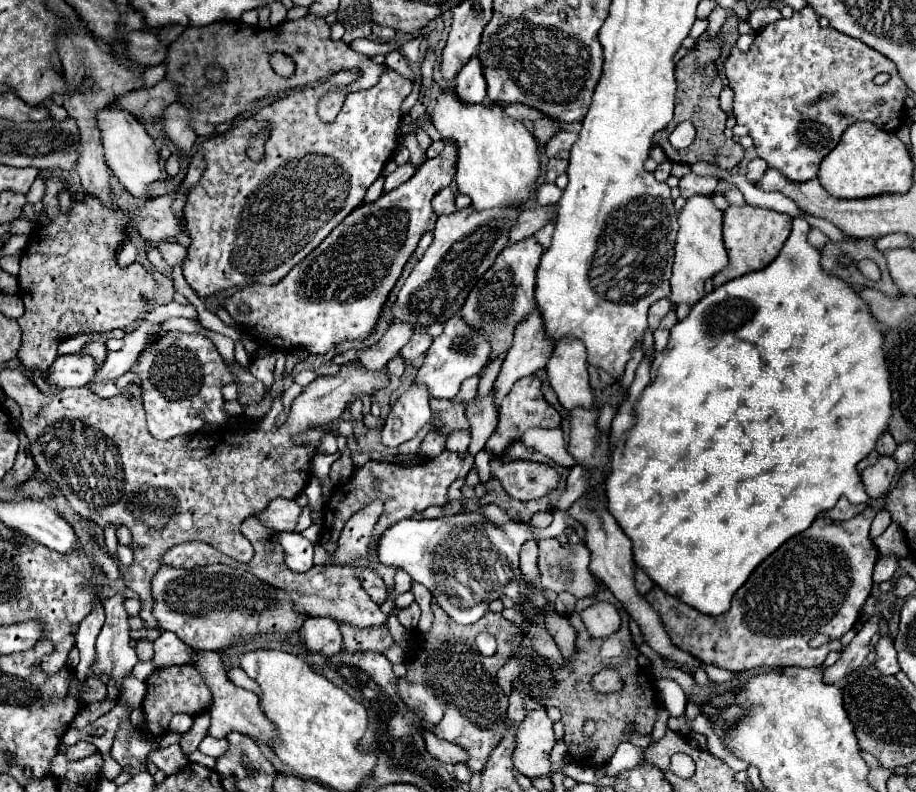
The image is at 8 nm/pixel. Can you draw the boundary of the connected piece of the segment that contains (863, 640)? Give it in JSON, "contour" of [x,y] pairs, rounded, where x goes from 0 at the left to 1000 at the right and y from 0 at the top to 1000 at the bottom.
{"contour":[[[955,774],[944,787],[944,792],[931,804],[931,809],[920,819],[918,832],[898,850],[898,860],[916,865],[920,860],[920,855],[925,855],[925,850],[938,845],[940,837],[944,835],[947,824],[949,824],[949,809],[957,797],[960,797],[960,777]]]}

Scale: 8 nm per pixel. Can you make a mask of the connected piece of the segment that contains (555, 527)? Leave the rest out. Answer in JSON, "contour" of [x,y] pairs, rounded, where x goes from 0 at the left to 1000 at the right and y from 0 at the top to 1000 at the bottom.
{"contour":[[[608,643],[608,645],[606,645],[606,653],[604,653],[604,660],[602,660],[599,665],[593,668],[593,678],[612,678],[612,676],[619,676],[621,658],[630,660],[630,658],[628,658],[619,645]]]}

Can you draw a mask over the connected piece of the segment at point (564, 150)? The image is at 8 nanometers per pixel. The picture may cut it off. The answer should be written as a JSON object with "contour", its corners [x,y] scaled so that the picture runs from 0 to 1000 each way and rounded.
{"contour":[[[612,163],[606,173],[602,173],[602,178],[597,178],[595,183],[595,196],[602,198],[612,198],[612,201],[621,201],[621,191],[626,186],[626,178],[630,176],[630,168],[617,165]]]}

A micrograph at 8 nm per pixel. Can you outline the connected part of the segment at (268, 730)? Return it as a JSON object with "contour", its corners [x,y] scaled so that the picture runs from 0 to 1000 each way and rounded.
{"contour":[[[217,822],[209,832],[209,837],[222,850],[226,865],[233,872],[233,890],[228,893],[230,915],[228,915],[228,923],[226,923],[230,931],[246,931],[252,923],[261,923],[265,928],[272,928],[272,931],[285,936],[291,943],[296,943],[302,936],[305,926],[300,923],[300,915],[283,895],[283,880],[278,875],[274,875],[270,870],[263,870],[263,867],[259,867],[259,865],[254,865],[250,860],[250,855],[248,855],[248,850],[246,850],[246,845],[241,840],[241,830],[239,830],[237,822]]]}

